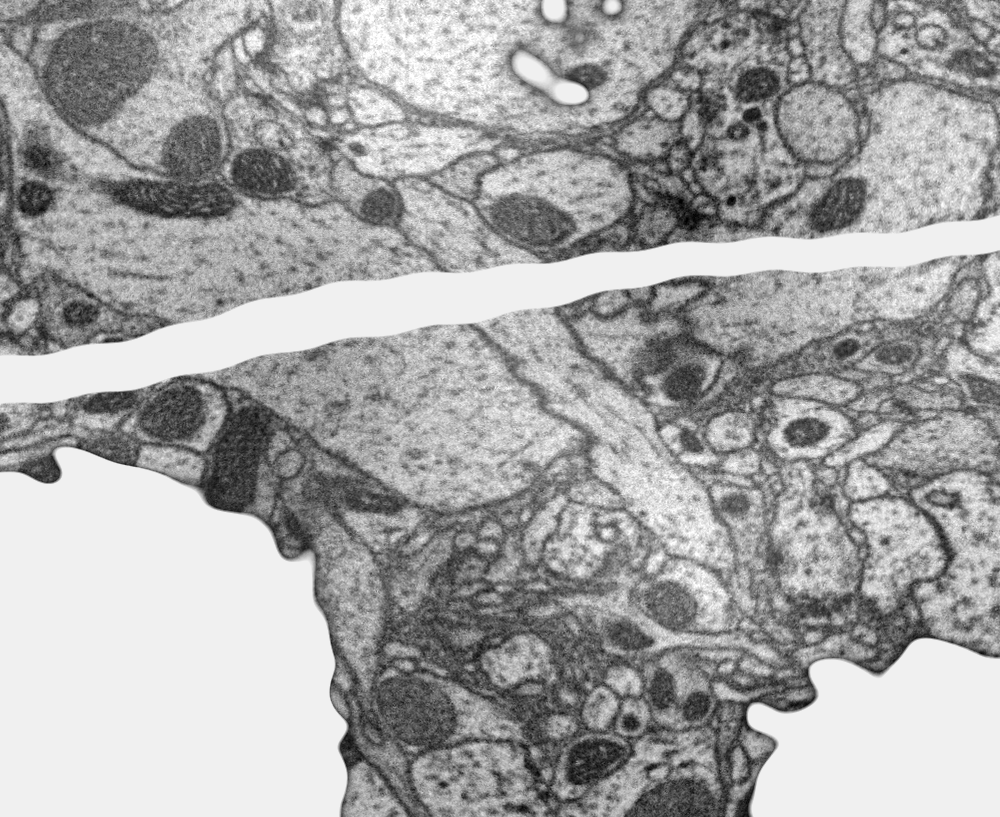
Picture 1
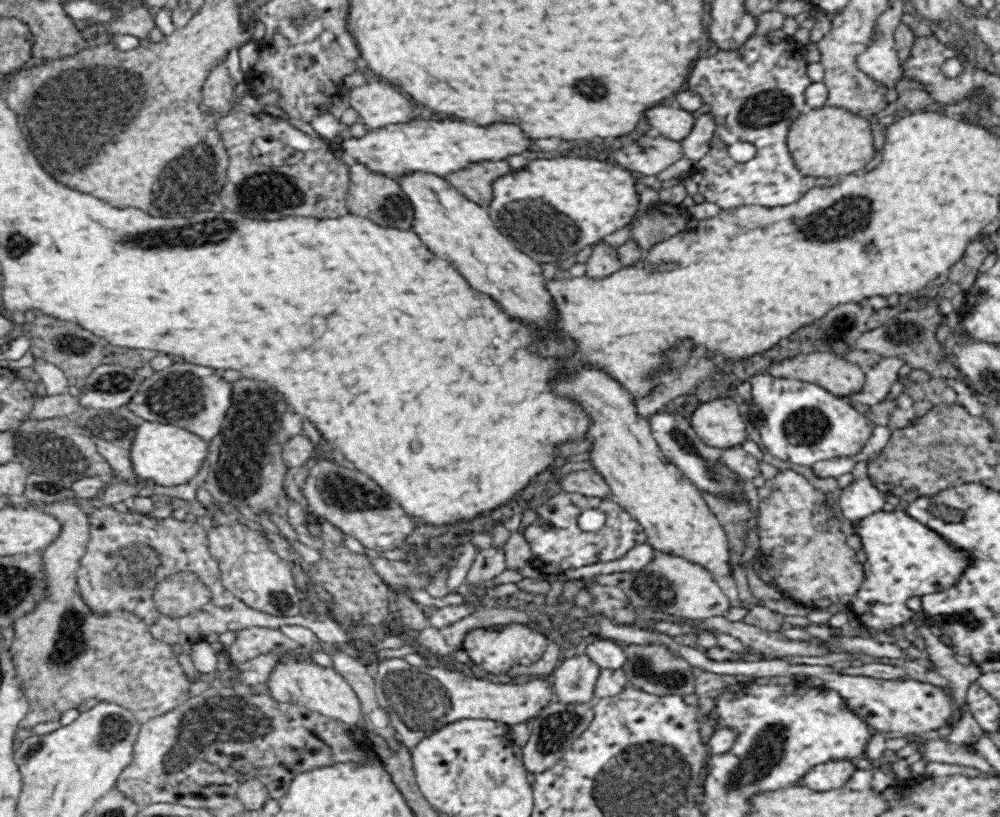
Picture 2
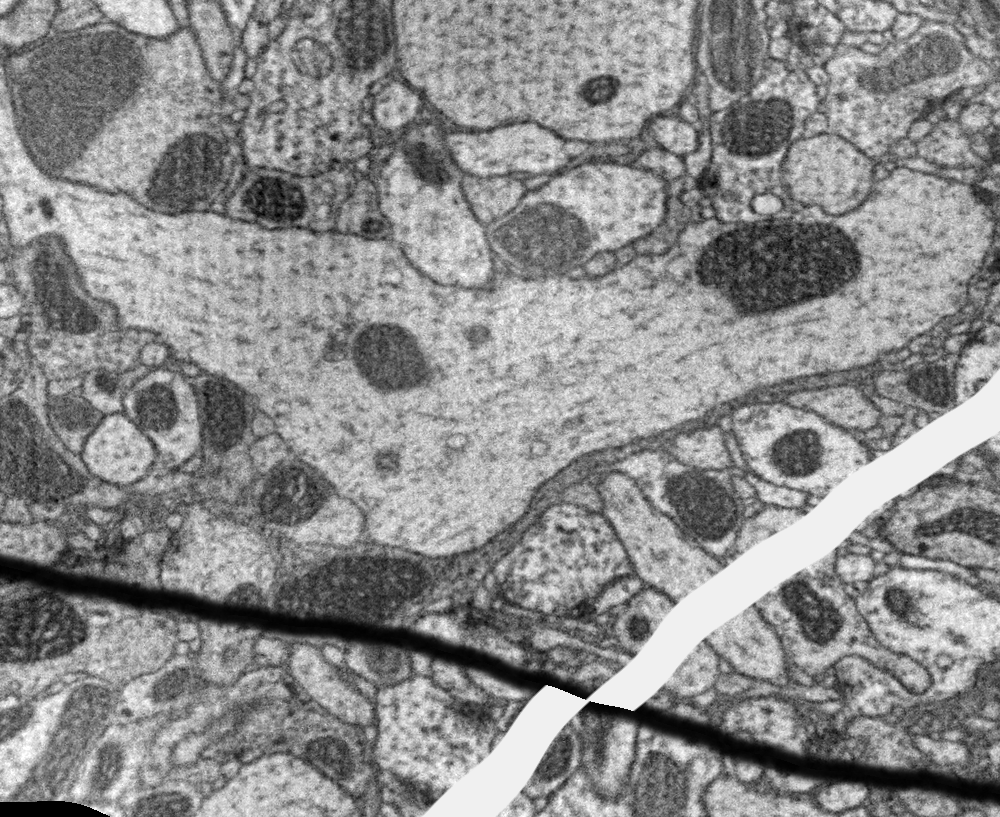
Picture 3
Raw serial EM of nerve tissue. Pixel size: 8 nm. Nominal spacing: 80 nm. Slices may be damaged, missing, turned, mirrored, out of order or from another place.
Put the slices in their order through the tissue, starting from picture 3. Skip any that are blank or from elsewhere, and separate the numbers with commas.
3, 2, 1

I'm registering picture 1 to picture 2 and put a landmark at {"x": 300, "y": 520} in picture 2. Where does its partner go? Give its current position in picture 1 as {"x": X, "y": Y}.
{"x": 296, "y": 524}

